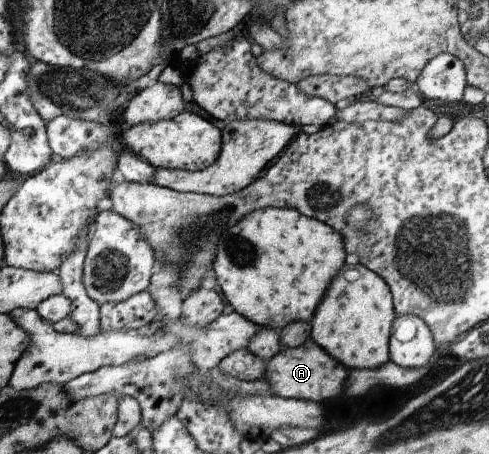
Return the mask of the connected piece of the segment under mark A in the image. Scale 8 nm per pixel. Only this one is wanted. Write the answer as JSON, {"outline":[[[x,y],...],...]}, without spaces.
{"outline":[[[309,340],[301,346],[282,347],[279,354],[265,362],[265,372],[261,379],[269,384],[269,390],[273,395],[286,399],[323,402],[339,394],[345,378],[347,378],[347,366],[333,358],[324,347]]]}

